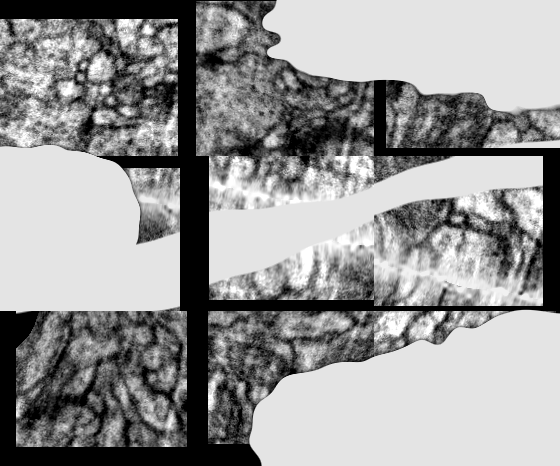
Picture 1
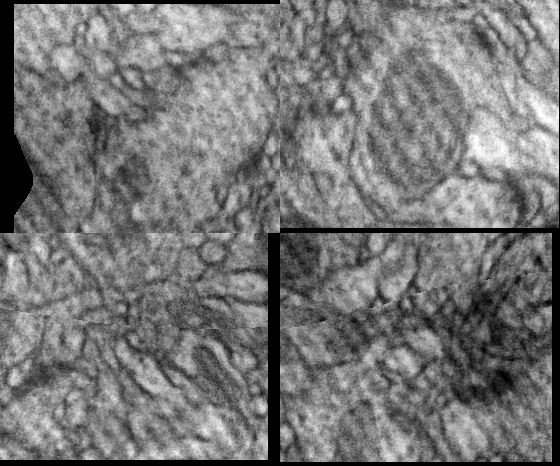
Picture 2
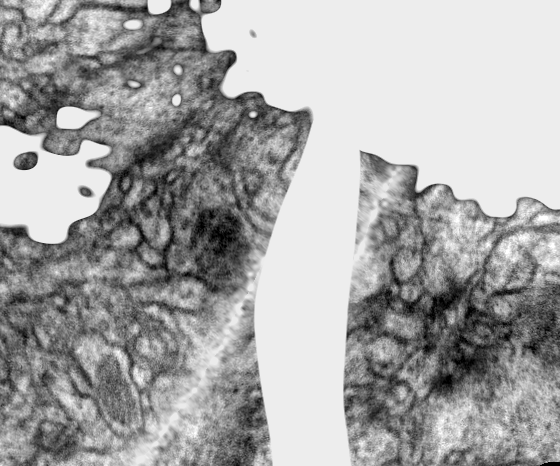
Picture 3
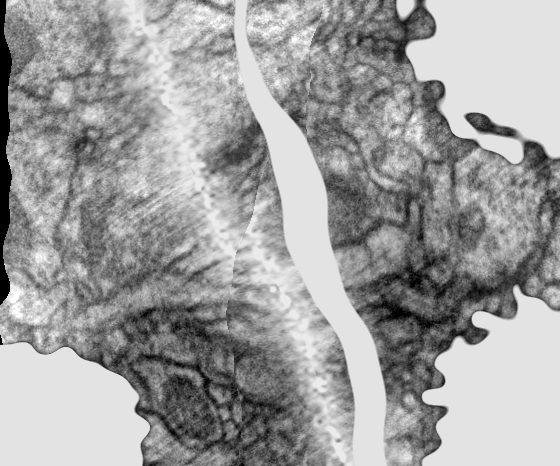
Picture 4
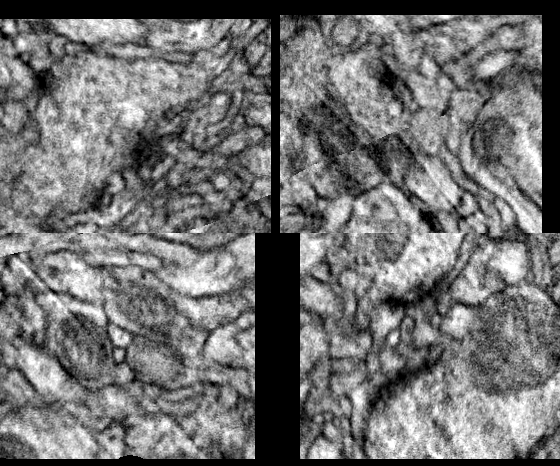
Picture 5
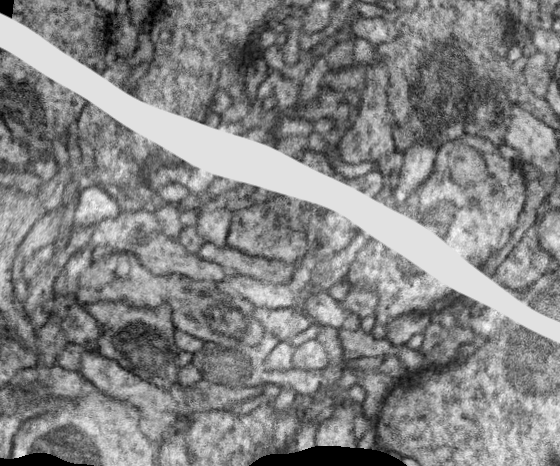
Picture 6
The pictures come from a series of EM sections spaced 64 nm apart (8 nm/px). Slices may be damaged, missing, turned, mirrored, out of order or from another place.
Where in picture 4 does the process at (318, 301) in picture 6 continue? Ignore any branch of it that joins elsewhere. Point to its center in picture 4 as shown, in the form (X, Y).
(411, 301)

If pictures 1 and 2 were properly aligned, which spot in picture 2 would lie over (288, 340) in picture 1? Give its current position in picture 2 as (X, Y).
(220, 295)

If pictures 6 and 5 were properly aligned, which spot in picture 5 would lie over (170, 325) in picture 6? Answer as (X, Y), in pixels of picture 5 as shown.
(104, 317)

